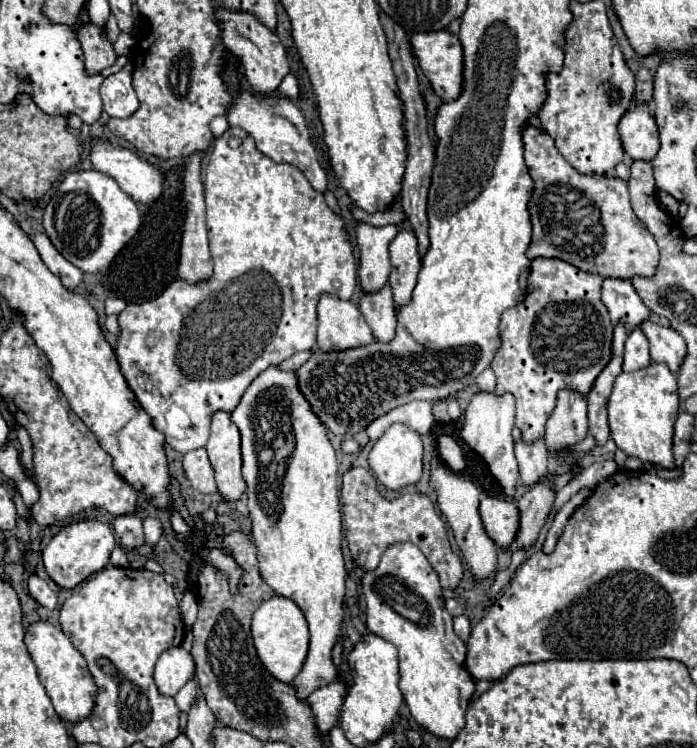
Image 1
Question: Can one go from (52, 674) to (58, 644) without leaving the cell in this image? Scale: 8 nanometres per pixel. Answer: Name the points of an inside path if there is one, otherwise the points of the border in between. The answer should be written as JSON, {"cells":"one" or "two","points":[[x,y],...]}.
{"cells":"one","points":[[56,663]]}

